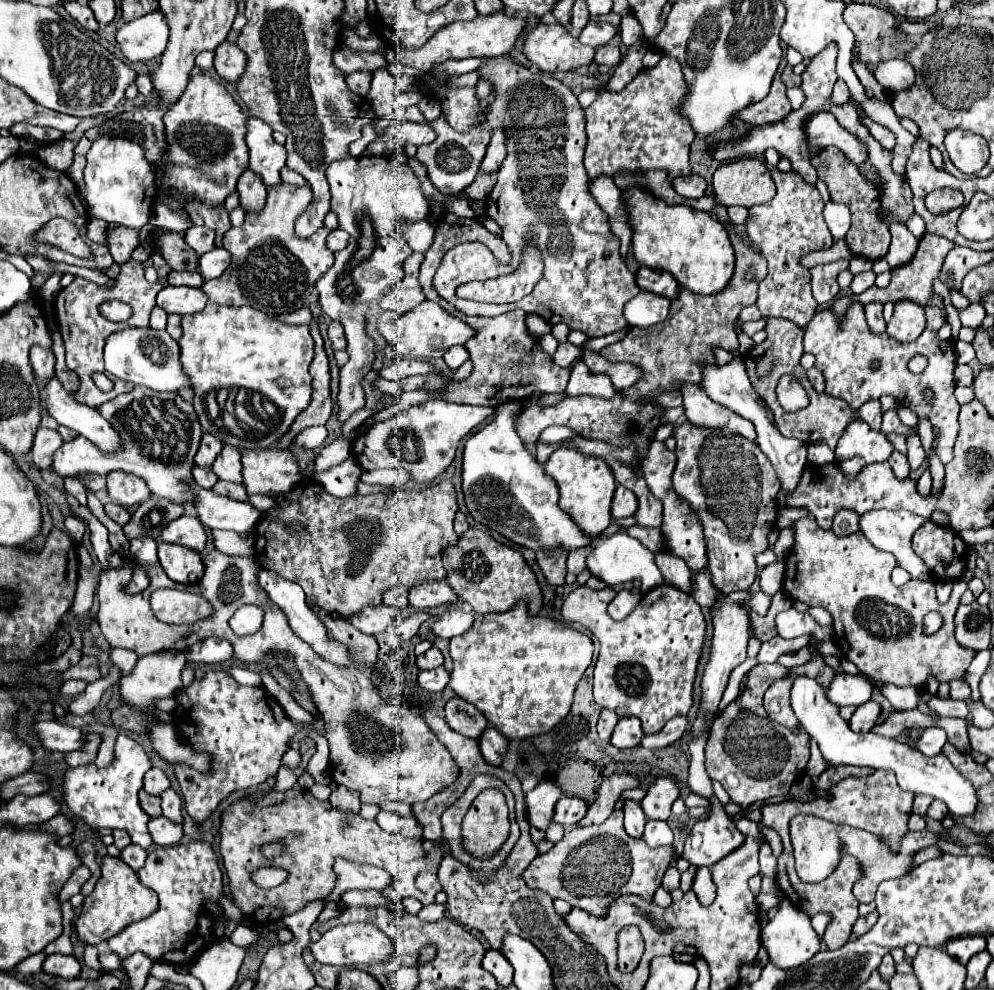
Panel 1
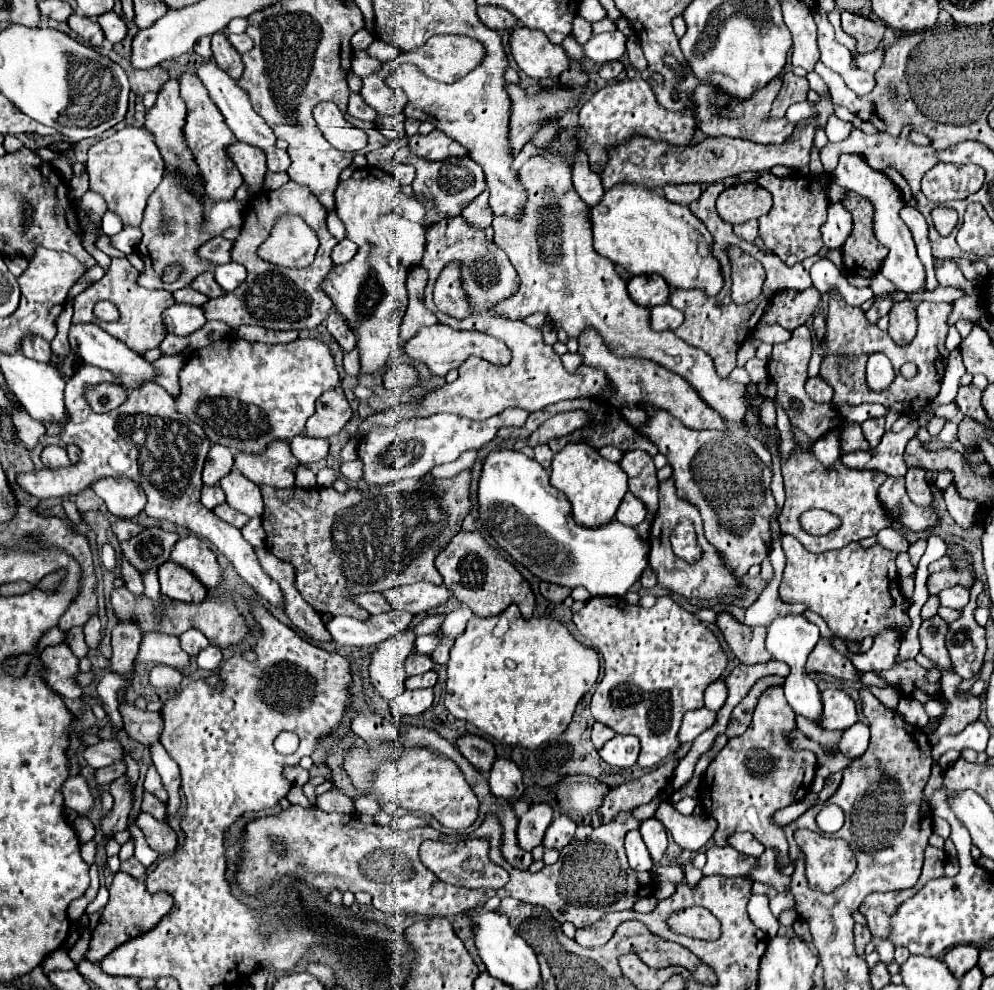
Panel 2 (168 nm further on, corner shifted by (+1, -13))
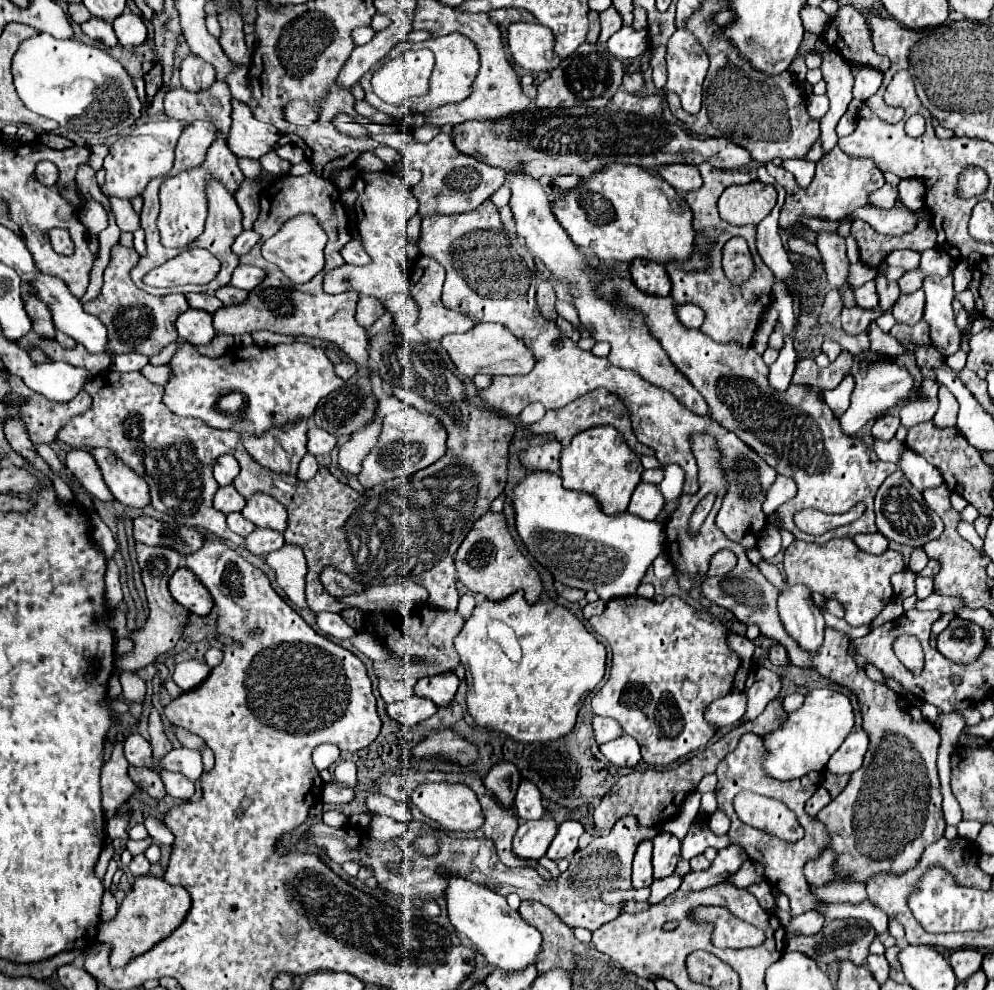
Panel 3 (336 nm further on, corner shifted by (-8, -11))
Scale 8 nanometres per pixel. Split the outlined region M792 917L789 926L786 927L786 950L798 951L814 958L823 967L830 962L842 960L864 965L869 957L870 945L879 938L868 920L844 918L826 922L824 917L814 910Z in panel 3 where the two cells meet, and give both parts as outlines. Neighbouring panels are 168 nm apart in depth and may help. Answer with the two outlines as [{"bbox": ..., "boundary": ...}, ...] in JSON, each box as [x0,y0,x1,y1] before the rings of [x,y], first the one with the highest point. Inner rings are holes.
[{"bbox":[786,910,826,936],"boundary":[[[814,910],[792,917],[786,927],[786,933],[790,935],[814,936],[821,932],[826,923],[824,917]]]},{"bbox":[785,918,878,966],"boundary":[[[844,918],[824,923],[821,932],[814,936],[790,935],[785,938],[785,948],[789,951],[798,951],[814,958],[821,966],[842,960],[852,961],[856,965],[864,965],[870,953],[870,945],[878,940],[873,925],[868,920]]]}]

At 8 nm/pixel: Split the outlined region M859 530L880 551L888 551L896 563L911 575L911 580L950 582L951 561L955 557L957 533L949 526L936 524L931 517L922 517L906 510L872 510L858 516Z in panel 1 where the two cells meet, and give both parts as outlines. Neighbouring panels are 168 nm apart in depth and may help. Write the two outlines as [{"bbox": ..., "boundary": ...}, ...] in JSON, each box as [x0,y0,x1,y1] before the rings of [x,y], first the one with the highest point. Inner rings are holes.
[{"bbox":[858,510,934,580],"boundary":[[[872,510],[858,516],[859,530],[868,541],[880,551],[888,551],[896,558],[896,563],[911,575],[911,580],[932,580],[932,574],[928,572],[923,560],[914,554],[912,549],[913,534],[919,527],[929,522],[934,522],[931,517],[922,517],[906,510]]]},{"bbox":[913,522,957,582],"boundary":[[[936,522],[922,525],[913,534],[914,554],[923,560],[936,582],[953,581],[949,571],[951,571],[951,561],[955,557],[955,537],[957,535],[949,526],[936,524]]]}]

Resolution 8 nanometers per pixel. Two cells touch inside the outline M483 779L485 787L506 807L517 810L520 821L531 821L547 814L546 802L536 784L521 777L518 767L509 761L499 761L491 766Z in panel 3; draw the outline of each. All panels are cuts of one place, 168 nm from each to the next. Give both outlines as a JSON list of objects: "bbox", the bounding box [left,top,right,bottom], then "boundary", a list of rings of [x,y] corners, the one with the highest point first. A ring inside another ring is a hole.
[{"bbox":[483,761,521,807],"boundary":[[[499,761],[491,766],[483,779],[485,787],[495,798],[506,807],[514,807],[515,793],[517,791],[521,774],[518,767],[509,761]]]},{"bbox":[514,777,547,821],"boundary":[[[521,777],[515,793],[514,808],[520,821],[531,821],[542,818],[547,814],[546,802],[540,794],[536,784],[528,778]]]}]

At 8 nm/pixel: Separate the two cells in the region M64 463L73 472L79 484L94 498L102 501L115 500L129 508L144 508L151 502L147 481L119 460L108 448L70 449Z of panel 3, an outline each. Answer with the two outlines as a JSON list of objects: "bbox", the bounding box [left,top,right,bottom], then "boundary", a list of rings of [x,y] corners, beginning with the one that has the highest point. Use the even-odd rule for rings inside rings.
[{"bbox":[64,449,112,501],"boundary":[[[70,449],[64,463],[90,495],[102,501],[112,500],[112,494],[88,449]]]},{"bbox":[88,448,151,508],"boundary":[[[108,448],[88,449],[101,471],[112,500],[129,508],[144,508],[151,502],[147,481],[119,460]]]}]

